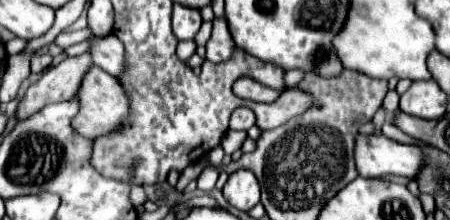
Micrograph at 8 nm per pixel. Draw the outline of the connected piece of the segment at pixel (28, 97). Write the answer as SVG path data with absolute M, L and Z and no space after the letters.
M86 52L76 58L66 58L58 66L48 68L42 74L42 78L26 90L24 100L20 100L18 104L16 120L26 120L28 116L36 114L40 108L48 104L74 100L82 84L82 78L90 66L92 66L92 60Z

